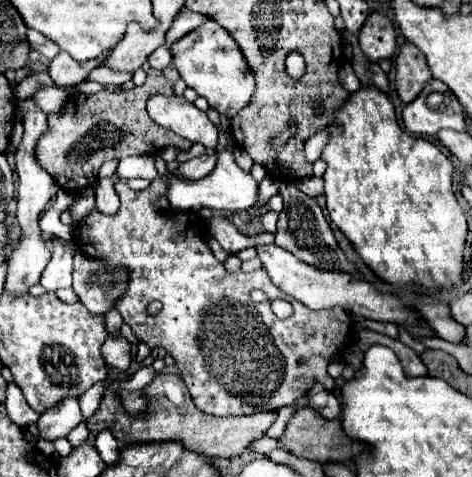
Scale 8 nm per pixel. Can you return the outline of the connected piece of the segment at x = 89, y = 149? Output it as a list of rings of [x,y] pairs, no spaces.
[[[149,69],[147,71],[147,79],[141,87],[133,87],[129,91],[123,93],[109,93],[107,89],[95,93],[95,95],[71,95],[69,101],[65,103],[63,111],[59,115],[49,115],[49,129],[45,131],[43,139],[39,139],[39,147],[35,149],[35,155],[39,155],[39,163],[43,163],[43,167],[47,167],[47,171],[51,171],[51,175],[55,177],[55,181],[59,183],[61,189],[75,193],[77,189],[83,187],[91,187],[97,181],[97,171],[105,161],[121,161],[125,157],[131,155],[159,155],[165,147],[175,147],[177,151],[187,151],[193,143],[175,135],[173,131],[167,131],[163,127],[159,127],[145,111],[145,103],[151,95],[173,95],[173,87],[171,83],[167,83],[167,79],[163,77],[161,71],[157,69]]]

